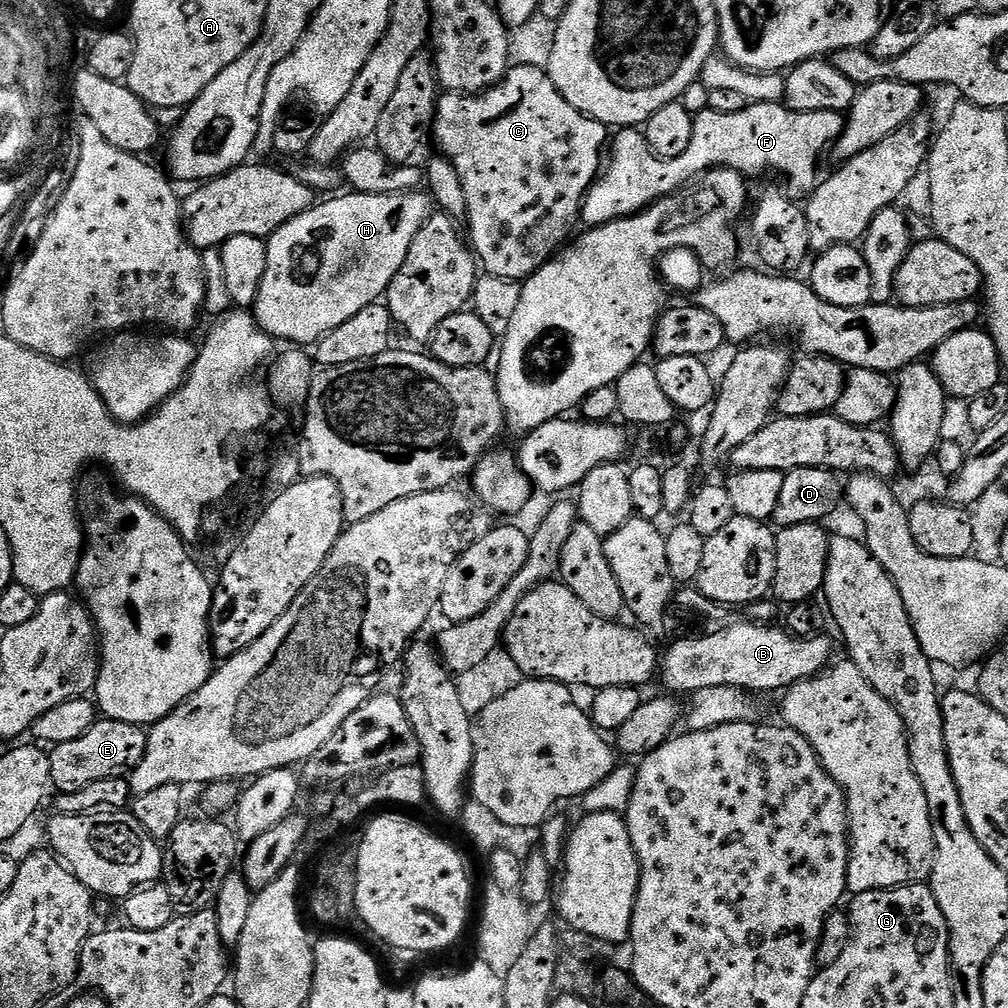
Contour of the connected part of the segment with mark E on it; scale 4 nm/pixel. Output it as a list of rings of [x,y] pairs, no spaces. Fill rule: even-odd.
[[[97,719],[96,724],[82,734],[82,738],[62,742],[51,749],[51,787],[56,788],[57,793],[73,792],[82,790],[82,786],[90,786],[90,782],[102,782],[102,778],[127,777],[138,766],[138,762],[142,762],[147,741],[148,733],[139,724]]]

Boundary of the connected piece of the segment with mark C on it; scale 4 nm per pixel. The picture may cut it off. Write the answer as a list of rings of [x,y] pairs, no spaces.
[[[518,65],[509,67],[503,80],[476,95],[445,91],[437,99],[430,136],[440,147],[439,155],[445,156],[462,178],[468,207],[466,223],[472,231],[470,244],[479,267],[487,275],[523,282],[547,264],[577,231],[584,196],[602,171],[610,128],[570,106],[545,69]]]

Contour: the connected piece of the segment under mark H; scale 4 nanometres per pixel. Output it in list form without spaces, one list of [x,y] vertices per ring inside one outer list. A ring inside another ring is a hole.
[[[355,190],[349,193],[349,196],[336,194],[321,199],[324,200],[321,204],[320,201],[313,203],[311,208],[267,237],[266,274],[262,274],[254,315],[262,331],[277,341],[289,340],[292,346],[315,345],[330,330],[338,330],[342,322],[350,322],[358,310],[366,310],[366,306],[377,303],[387,293],[394,274],[402,270],[410,242],[414,242],[418,230],[430,215],[429,197],[420,190],[393,196]]]

